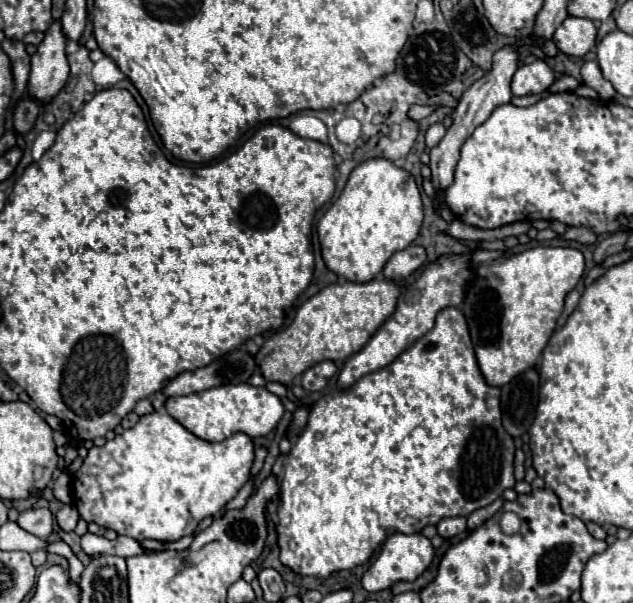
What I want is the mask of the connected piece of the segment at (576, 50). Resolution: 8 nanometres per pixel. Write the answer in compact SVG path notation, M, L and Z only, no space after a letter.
M567 16L565 22L555 30L553 42L567 56L585 56L597 40L597 26L587 18Z

